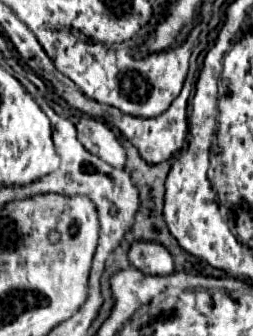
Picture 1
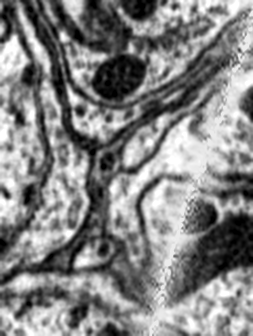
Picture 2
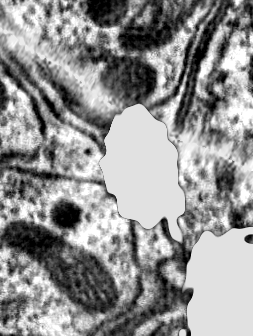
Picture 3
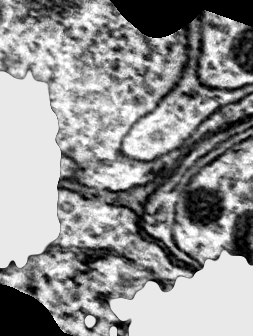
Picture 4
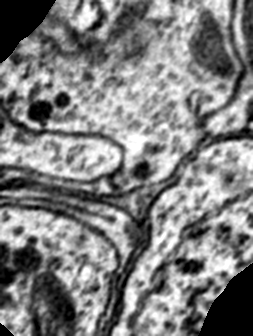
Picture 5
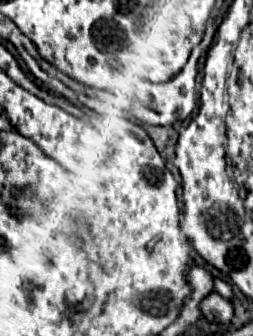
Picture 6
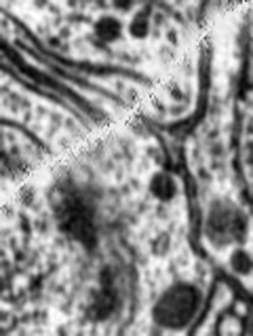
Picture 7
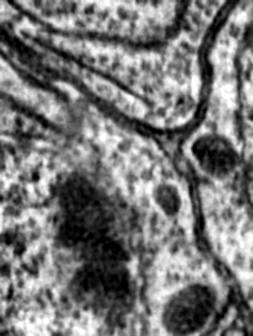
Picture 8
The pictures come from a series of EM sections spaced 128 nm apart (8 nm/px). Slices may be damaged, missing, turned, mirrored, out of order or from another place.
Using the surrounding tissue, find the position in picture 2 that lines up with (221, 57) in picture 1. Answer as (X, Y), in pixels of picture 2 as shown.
(33, 50)

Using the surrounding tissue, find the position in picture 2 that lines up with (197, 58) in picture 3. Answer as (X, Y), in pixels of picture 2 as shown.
(51, 55)

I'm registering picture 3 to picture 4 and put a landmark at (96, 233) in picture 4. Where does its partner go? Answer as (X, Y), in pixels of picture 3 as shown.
(205, 178)

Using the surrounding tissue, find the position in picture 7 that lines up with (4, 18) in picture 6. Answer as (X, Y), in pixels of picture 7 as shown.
(2, 16)

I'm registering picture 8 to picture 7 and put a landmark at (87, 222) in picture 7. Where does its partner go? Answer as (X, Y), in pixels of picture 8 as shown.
(82, 226)

